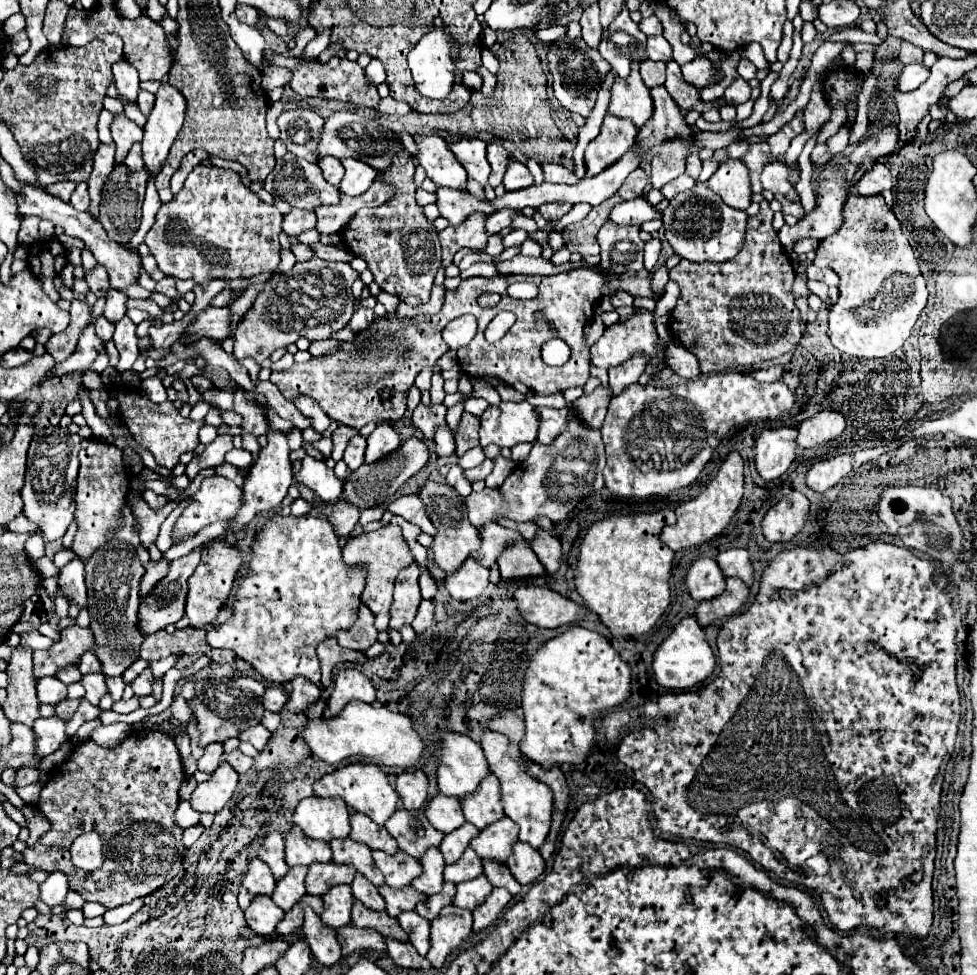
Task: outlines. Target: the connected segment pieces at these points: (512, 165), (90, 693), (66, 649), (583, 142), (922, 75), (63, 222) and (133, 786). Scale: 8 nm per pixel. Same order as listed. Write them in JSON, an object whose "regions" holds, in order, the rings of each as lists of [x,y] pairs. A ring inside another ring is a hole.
{"regions":[[[[511,159],[509,165],[507,165],[507,171],[503,175],[503,185],[505,185],[507,191],[517,191],[517,189],[523,189],[523,187],[531,187],[533,177],[523,163]]],[[[89,673],[89,675],[83,675],[81,679],[81,685],[85,687],[85,699],[93,705],[99,703],[99,699],[107,693],[107,687],[105,687],[105,677],[101,673]]],[[[71,625],[61,631],[61,641],[57,641],[51,649],[33,651],[33,675],[53,677],[59,667],[67,663],[79,663],[85,651],[91,651],[91,629]]],[[[609,71],[605,77],[602,88],[597,92],[597,101],[593,111],[587,117],[587,123],[579,130],[577,143],[574,149],[574,174],[583,179],[586,173],[584,152],[587,145],[599,134],[605,115],[608,113],[608,104],[611,98],[610,85],[614,73]]],[[[915,63],[915,65],[907,65],[901,71],[901,77],[897,79],[897,87],[903,93],[909,93],[913,89],[917,89],[929,75],[929,69],[923,67],[923,63]]],[[[23,185],[23,195],[17,195],[17,203],[19,203],[19,211],[23,215],[37,215],[41,219],[47,219],[53,225],[61,225],[65,229],[65,235],[81,239],[85,243],[85,247],[91,249],[97,263],[107,269],[111,289],[125,289],[139,279],[139,267],[141,267],[139,257],[135,253],[123,249],[113,239],[109,239],[107,233],[103,231],[101,223],[91,213],[79,213],[69,203],[63,203],[61,199],[55,199],[55,197],[47,195],[47,191],[43,191],[41,187],[33,187],[33,185]]],[[[133,731],[113,749],[103,749],[89,739],[79,743],[39,795],[37,809],[51,821],[51,829],[21,853],[23,863],[45,873],[65,873],[69,889],[107,909],[157,891],[179,873],[183,863],[183,829],[173,819],[183,779],[175,741],[163,731]],[[85,831],[97,831],[105,843],[103,867],[91,873],[77,869],[69,857],[71,843]]]]}

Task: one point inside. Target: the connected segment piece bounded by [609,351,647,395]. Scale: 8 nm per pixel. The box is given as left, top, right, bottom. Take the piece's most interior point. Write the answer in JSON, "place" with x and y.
{"place":[628,372]}

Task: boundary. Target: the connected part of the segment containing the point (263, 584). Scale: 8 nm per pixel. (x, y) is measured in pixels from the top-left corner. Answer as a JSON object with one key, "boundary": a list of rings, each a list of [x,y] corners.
{"boundary":[[[273,515],[255,537],[251,545],[249,571],[239,579],[239,587],[233,599],[233,617],[223,625],[207,631],[207,643],[219,649],[231,649],[235,655],[251,663],[267,681],[287,683],[295,675],[303,675],[321,687],[319,659],[315,653],[317,643],[327,637],[335,637],[337,629],[349,627],[355,621],[357,609],[361,605],[361,593],[365,587],[365,567],[347,565],[341,559],[339,537],[333,525],[323,515]]]}

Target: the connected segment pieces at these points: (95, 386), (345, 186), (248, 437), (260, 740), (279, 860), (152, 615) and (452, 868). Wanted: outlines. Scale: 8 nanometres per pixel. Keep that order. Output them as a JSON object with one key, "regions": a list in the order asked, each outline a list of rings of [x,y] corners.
{"regions":[[[[88,370],[83,374],[82,386],[87,390],[100,390],[103,389],[104,384],[101,382],[101,376],[95,372]]],[[[341,159],[341,165],[345,167],[345,175],[339,187],[345,195],[361,195],[375,181],[377,171],[359,159]]],[[[235,395],[233,411],[243,417],[243,421],[241,421],[243,449],[253,455],[253,463],[255,463],[259,449],[261,449],[257,439],[261,435],[267,435],[267,425],[263,423],[263,415],[259,415],[259,407],[255,407],[255,403],[247,403],[247,399],[243,399],[243,395]]],[[[259,723],[253,727],[247,727],[245,731],[239,733],[239,741],[249,741],[257,751],[261,751],[267,745],[267,739],[271,737],[271,733]]],[[[271,831],[265,837],[263,845],[259,847],[257,857],[263,859],[271,867],[275,879],[281,879],[287,873],[287,869],[289,869],[285,859],[283,859],[283,835],[279,831]]],[[[197,547],[189,555],[171,561],[167,577],[159,581],[159,587],[155,587],[151,599],[147,599],[147,603],[141,603],[139,627],[143,627],[145,637],[159,629],[165,629],[169,623],[177,623],[185,615],[187,579],[199,565],[201,553],[203,547]]],[[[467,847],[467,851],[461,855],[461,859],[457,859],[455,863],[447,865],[445,867],[445,881],[451,881],[451,883],[461,883],[461,881],[469,881],[469,879],[475,879],[483,873],[483,865],[481,865],[481,859],[475,855],[475,851],[471,847]]]]}

